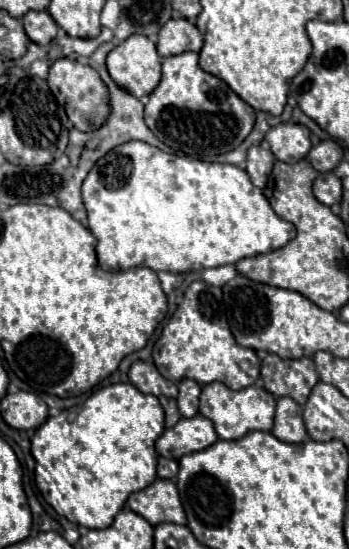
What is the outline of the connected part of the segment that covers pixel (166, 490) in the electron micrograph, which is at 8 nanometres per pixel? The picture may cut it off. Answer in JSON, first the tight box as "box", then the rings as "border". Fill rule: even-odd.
{"box":[127,479,185,525],"border":[[[155,479],[145,489],[131,493],[127,499],[127,505],[145,517],[151,525],[159,523],[179,523],[185,525],[185,511],[177,493],[177,487],[169,479]]]}

